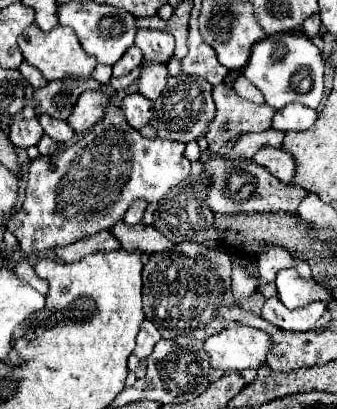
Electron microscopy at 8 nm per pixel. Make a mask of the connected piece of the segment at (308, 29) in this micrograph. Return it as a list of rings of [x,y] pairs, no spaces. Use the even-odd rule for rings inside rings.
[[[309,16],[305,22],[303,22],[303,34],[307,36],[307,38],[313,38],[313,36],[317,36],[321,32],[321,20],[319,20],[319,16]]]

